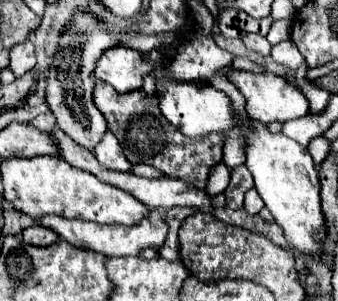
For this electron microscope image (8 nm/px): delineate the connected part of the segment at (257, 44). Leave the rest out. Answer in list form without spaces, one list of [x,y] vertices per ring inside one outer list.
[[[248,33],[248,35],[244,35],[242,37],[242,41],[244,41],[244,45],[248,47],[248,49],[252,49],[252,51],[256,51],[256,53],[260,53],[260,55],[270,55],[270,49],[272,49],[272,45],[268,43],[268,39],[266,37],[262,37],[262,35],[258,35],[258,33]]]

